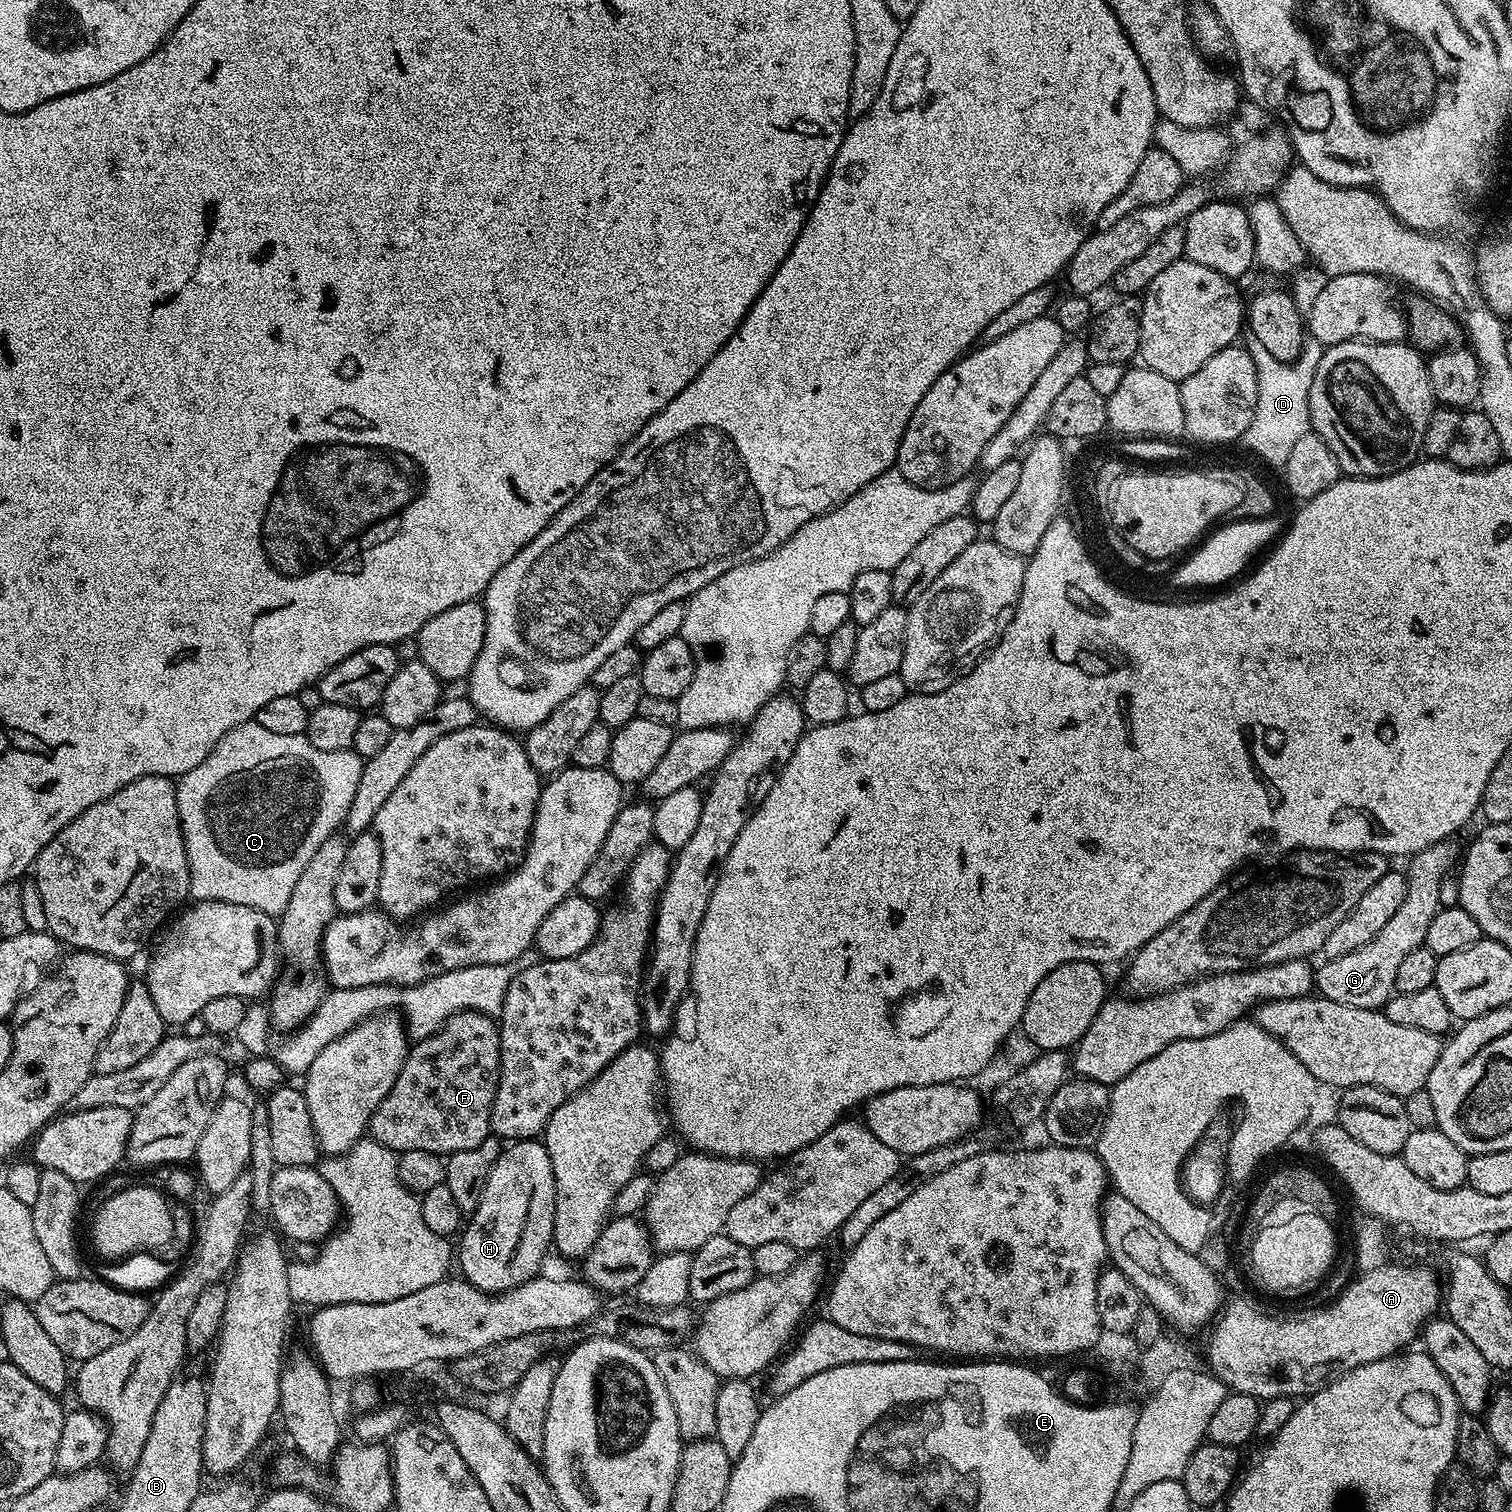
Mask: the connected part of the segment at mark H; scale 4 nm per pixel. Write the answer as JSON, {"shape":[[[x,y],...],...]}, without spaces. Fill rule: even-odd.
{"shape":[[[536,1138],[509,1143],[501,1151],[498,1162],[494,1162],[494,1170],[490,1170],[490,1178],[486,1178],[482,1198],[475,1210],[467,1217],[459,1233],[459,1275],[478,1290],[489,1294],[508,1292],[512,1288],[522,1286],[522,1282],[533,1280],[536,1276],[541,1275],[540,1263],[543,1262],[548,1248],[550,1252],[553,1247],[552,1231],[554,1230],[555,1213],[554,1166],[550,1166],[550,1154],[546,1154],[546,1146]]]}

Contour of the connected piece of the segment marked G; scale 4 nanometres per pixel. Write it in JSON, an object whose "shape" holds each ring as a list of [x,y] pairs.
{"shape":[[[1451,839],[1438,842],[1426,850],[1417,852],[1407,861],[1406,898],[1402,898],[1402,906],[1390,917],[1390,922],[1366,942],[1354,954],[1342,954],[1337,960],[1325,959],[1321,968],[1314,972],[1314,988],[1319,995],[1330,1002],[1338,1002],[1342,1006],[1358,1006],[1359,1008],[1383,1009],[1388,1003],[1389,996],[1394,992],[1394,977],[1398,971],[1398,965],[1406,959],[1410,950],[1418,950],[1424,947],[1426,930],[1430,927],[1430,921],[1441,907],[1439,902],[1439,890],[1446,881],[1448,871],[1453,868],[1458,860],[1456,848]]]}

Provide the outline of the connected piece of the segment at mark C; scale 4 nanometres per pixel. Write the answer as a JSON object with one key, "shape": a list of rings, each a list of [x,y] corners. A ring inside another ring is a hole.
{"shape":[[[249,722],[230,730],[210,750],[210,754],[194,770],[190,770],[185,776],[179,777],[176,784],[176,797],[178,798],[178,814],[180,825],[184,835],[186,846],[186,858],[190,870],[189,897],[193,901],[217,900],[218,902],[234,902],[238,906],[250,906],[254,910],[262,910],[267,916],[276,918],[280,913],[285,912],[290,902],[290,894],[294,894],[294,885],[298,883],[298,877],[310,862],[314,850],[326,842],[326,838],[337,835],[338,829],[343,825],[346,814],[350,810],[350,802],[354,802],[354,794],[358,790],[358,778],[362,778],[364,760],[356,752],[327,752],[317,750],[310,746],[307,735],[295,736],[294,734],[274,734],[271,730],[265,730],[255,722]]]}

